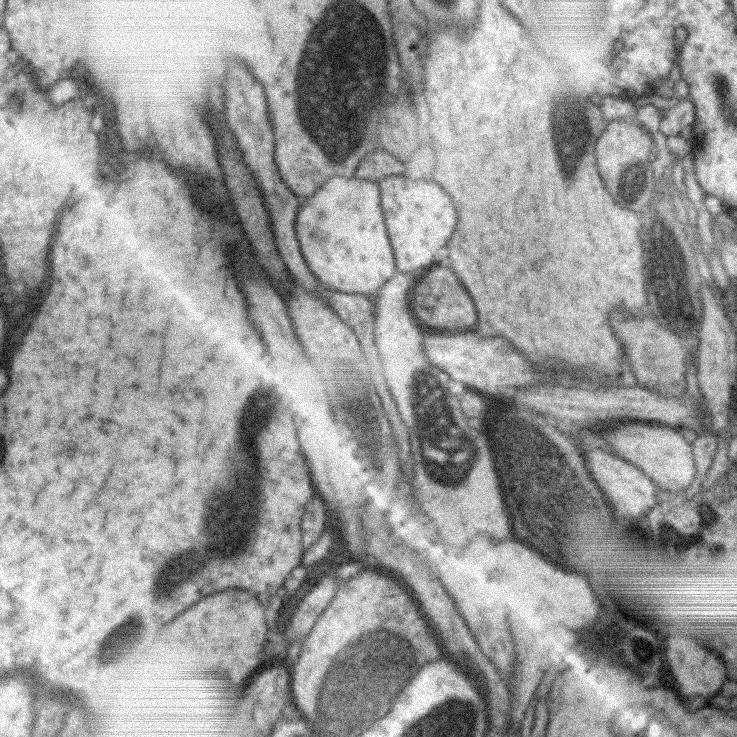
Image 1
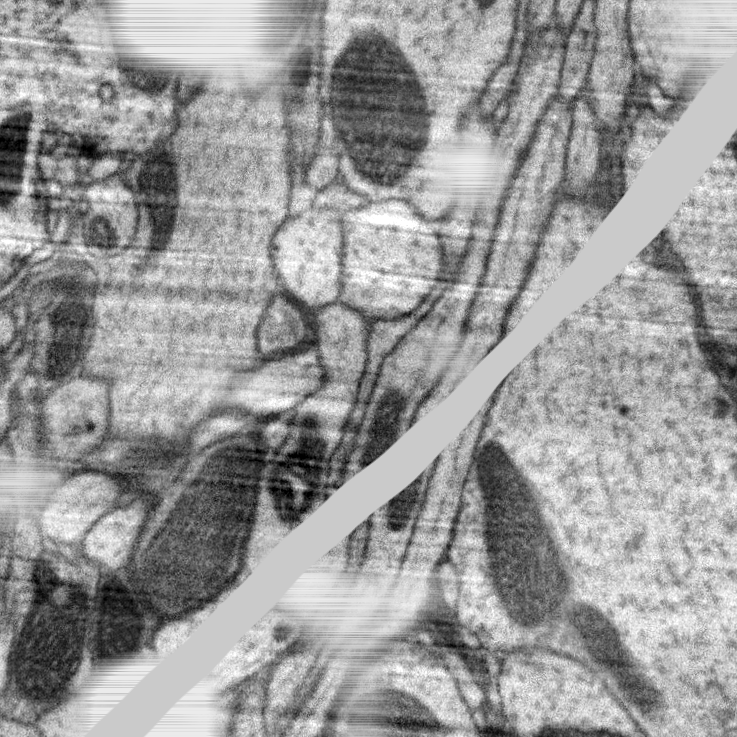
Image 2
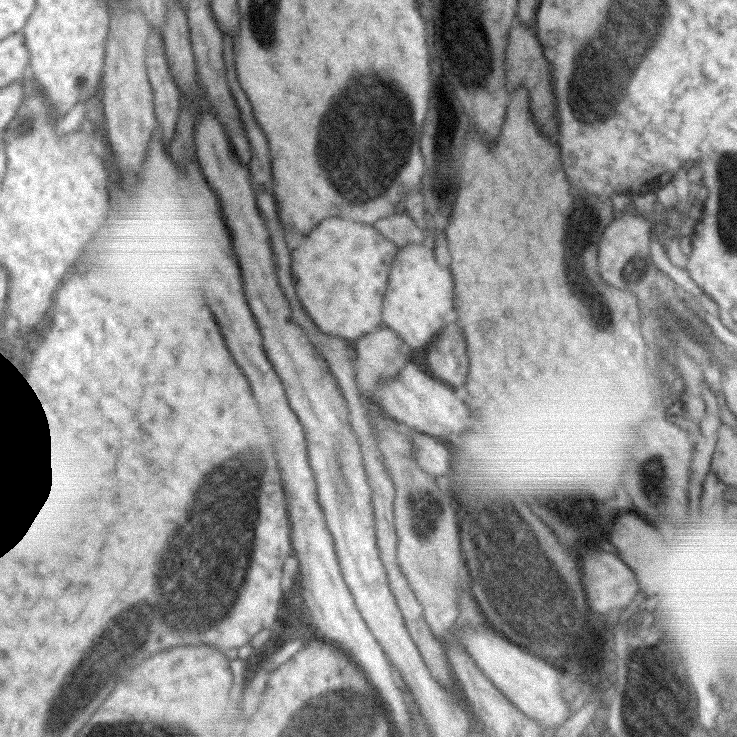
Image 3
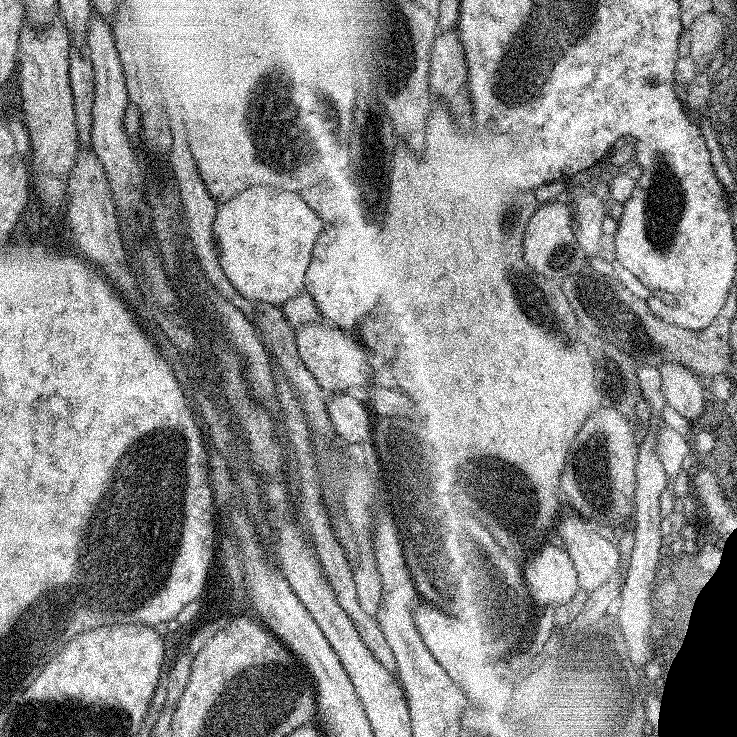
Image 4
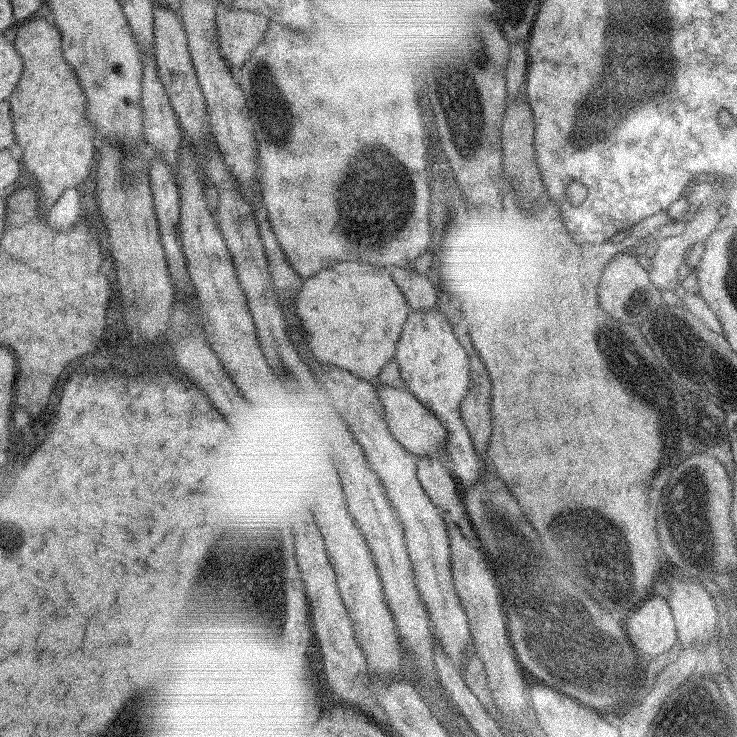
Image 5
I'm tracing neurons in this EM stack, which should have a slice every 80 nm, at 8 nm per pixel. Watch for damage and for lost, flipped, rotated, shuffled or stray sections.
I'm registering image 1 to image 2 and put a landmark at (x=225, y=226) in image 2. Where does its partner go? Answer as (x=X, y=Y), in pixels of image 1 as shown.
(x=501, y=192)

